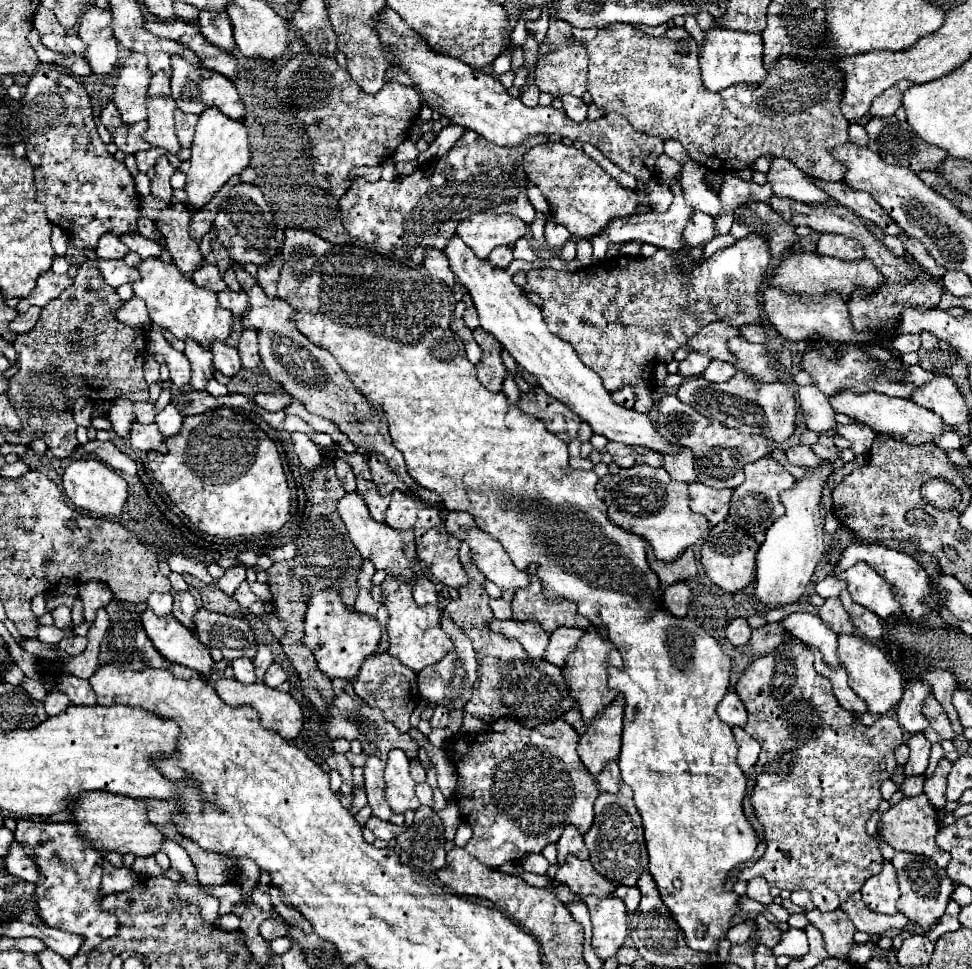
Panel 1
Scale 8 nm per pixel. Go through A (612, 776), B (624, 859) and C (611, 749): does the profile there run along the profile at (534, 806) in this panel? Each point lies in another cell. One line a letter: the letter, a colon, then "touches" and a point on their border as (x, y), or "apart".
A: touches (597, 785)
B: touches (593, 813)
C: touches (582, 761)

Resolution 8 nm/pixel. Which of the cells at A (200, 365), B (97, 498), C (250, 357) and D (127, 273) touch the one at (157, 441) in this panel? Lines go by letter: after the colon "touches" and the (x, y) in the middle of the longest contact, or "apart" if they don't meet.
A: apart
B: apart
C: apart
D: apart

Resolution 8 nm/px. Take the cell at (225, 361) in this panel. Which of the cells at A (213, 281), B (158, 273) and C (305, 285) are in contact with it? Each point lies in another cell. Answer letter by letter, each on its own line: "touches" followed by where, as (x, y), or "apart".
A: apart
B: touches (215, 340)
C: apart

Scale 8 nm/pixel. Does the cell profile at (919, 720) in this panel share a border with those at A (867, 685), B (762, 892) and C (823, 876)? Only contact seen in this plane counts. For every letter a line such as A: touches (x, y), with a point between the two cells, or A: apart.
A: touches (902, 694)
B: apart
C: touches (901, 727)

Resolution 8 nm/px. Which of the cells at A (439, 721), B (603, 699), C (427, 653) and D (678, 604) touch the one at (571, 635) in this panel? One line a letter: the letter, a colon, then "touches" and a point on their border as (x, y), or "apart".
A: apart
B: touches (575, 649)
C: apart
D: apart

